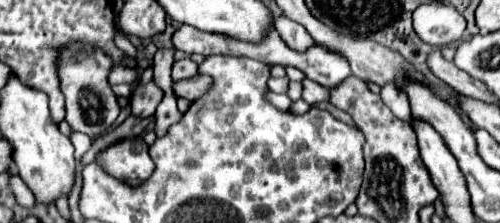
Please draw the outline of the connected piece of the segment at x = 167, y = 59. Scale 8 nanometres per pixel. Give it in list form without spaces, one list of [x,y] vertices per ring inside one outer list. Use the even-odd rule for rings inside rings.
[[[160,48],[154,56],[154,76],[152,76],[152,80],[158,82],[162,90],[170,90],[172,64],[174,64],[174,48]]]

